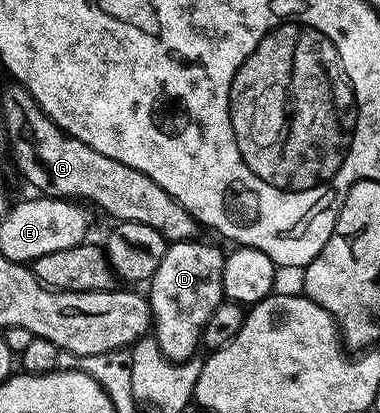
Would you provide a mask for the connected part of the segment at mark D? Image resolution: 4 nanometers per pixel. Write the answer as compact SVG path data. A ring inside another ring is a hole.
M202 238L167 247L160 266L156 266L156 274L148 282L152 335L167 359L186 361L198 352L204 326L208 318L212 318L212 310L224 300L222 275L225 261L224 252L214 244L205 244Z

